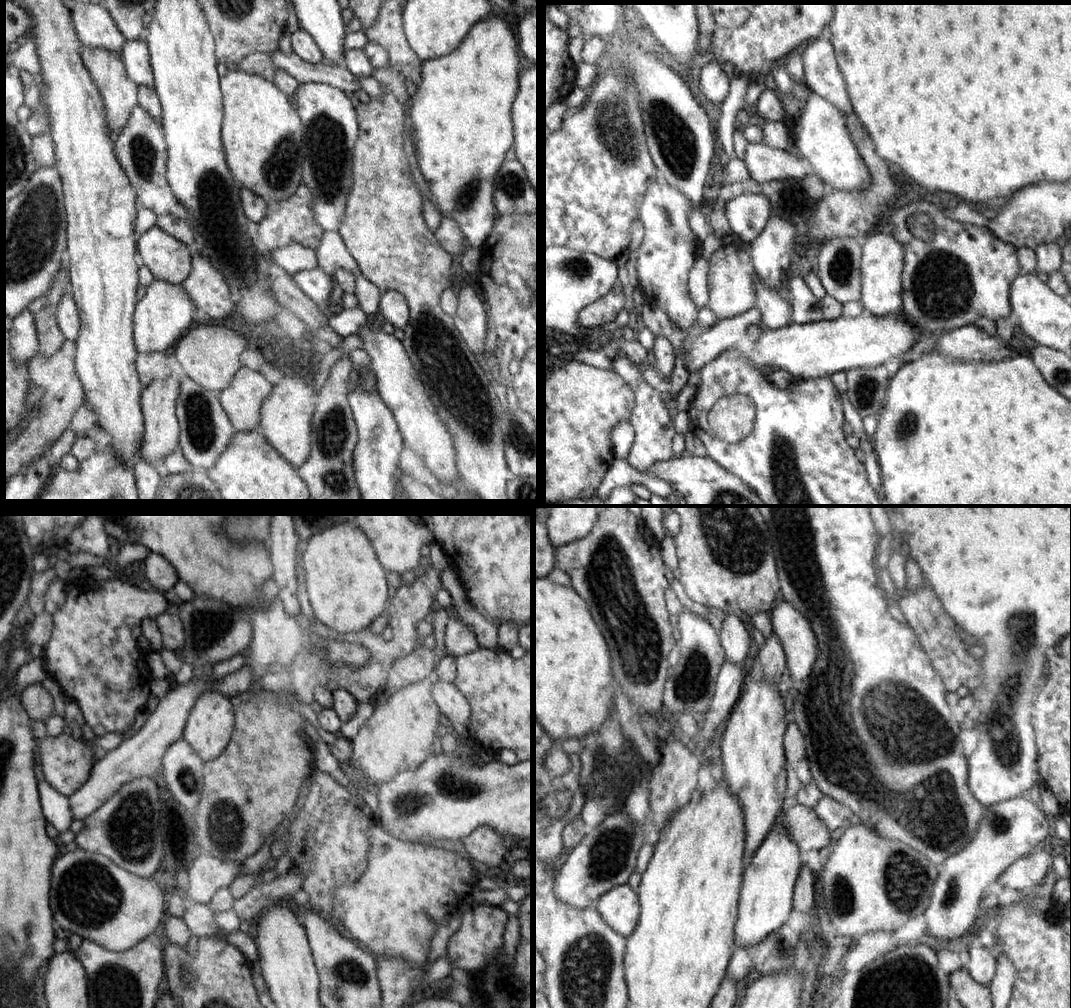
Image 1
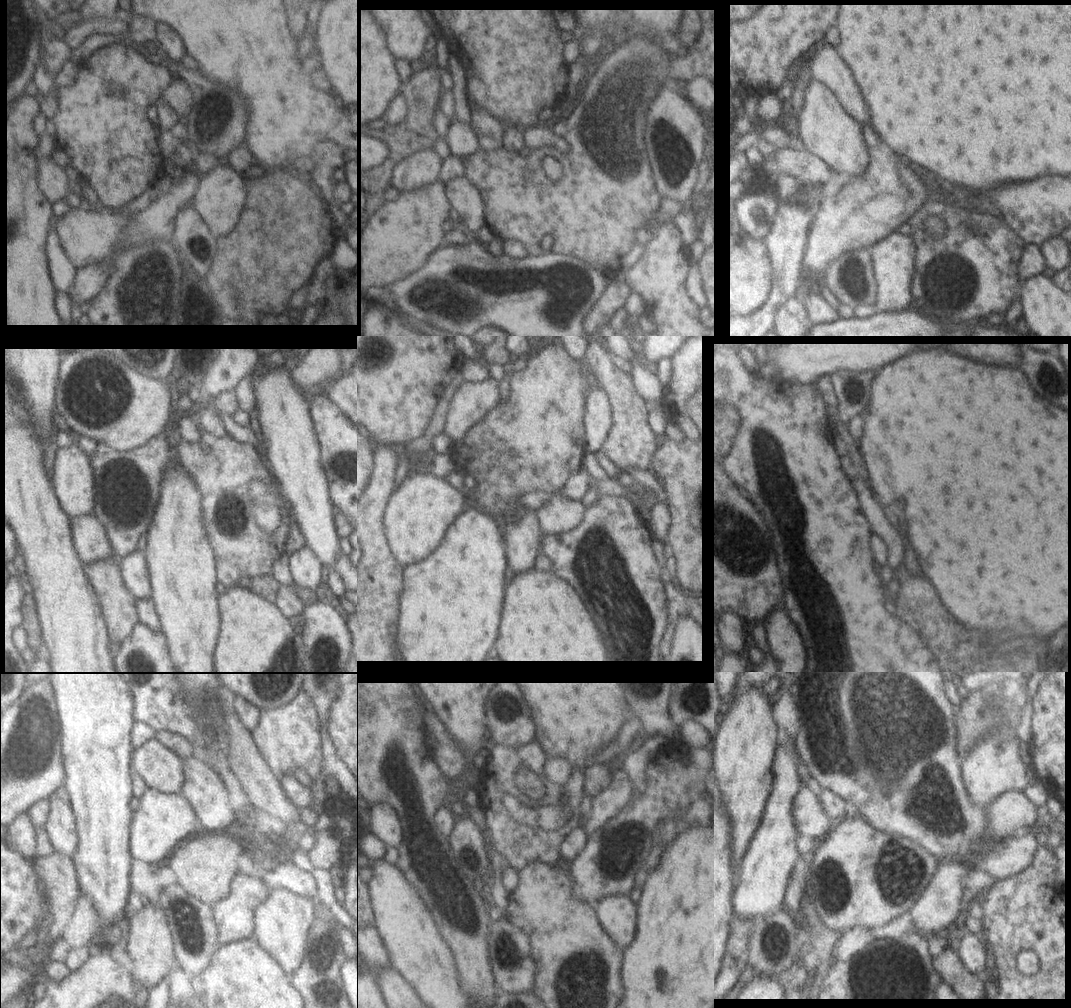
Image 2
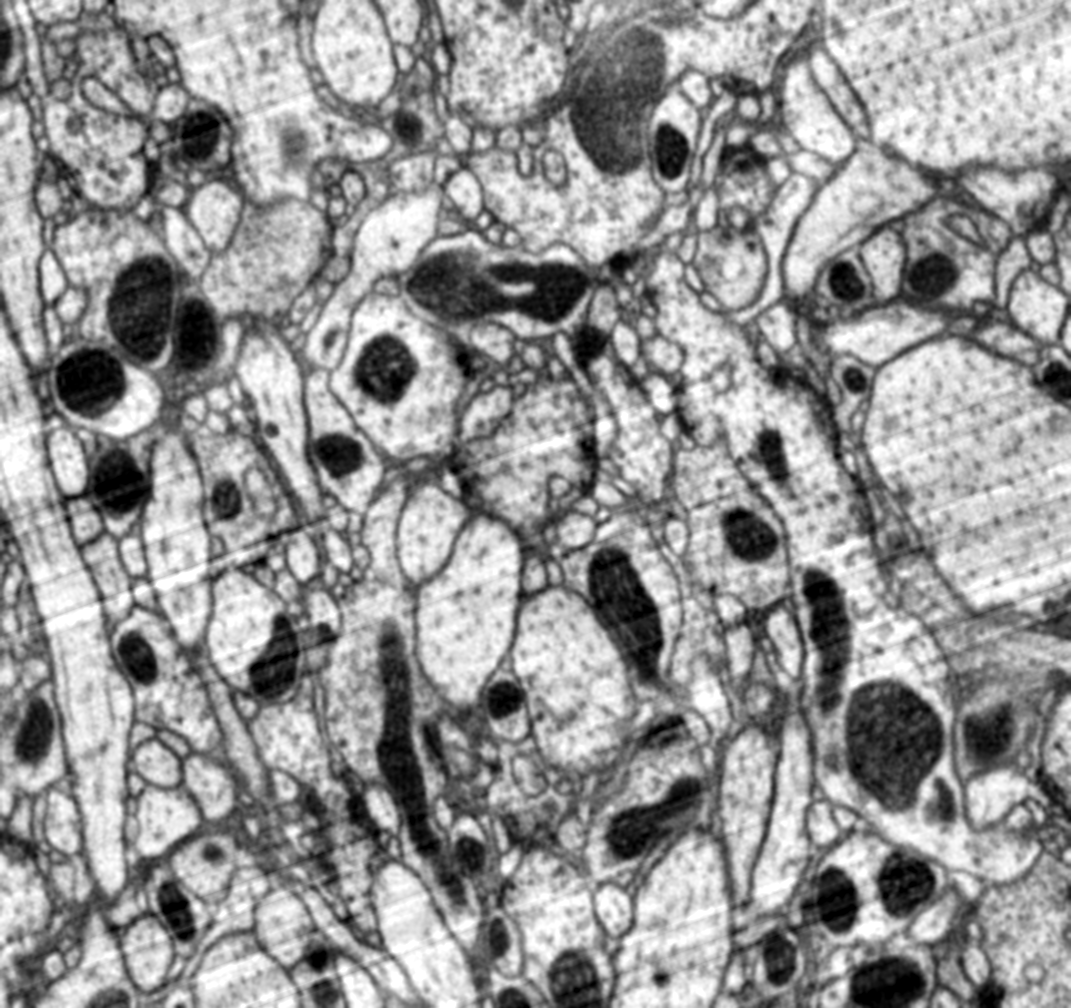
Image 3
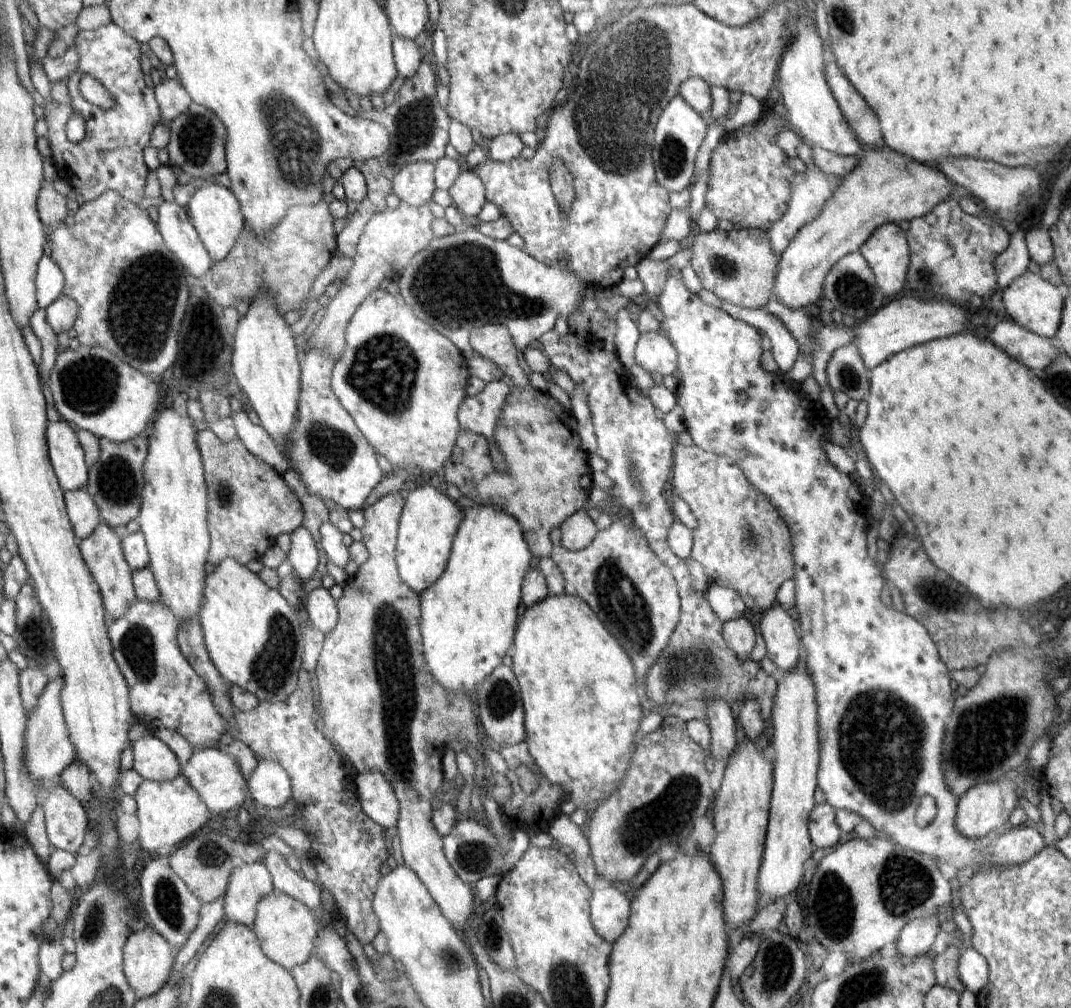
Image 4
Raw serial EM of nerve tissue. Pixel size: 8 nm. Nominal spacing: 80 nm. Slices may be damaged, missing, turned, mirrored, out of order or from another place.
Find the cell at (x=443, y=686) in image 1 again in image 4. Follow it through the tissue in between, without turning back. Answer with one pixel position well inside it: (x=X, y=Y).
(x=469, y=194)

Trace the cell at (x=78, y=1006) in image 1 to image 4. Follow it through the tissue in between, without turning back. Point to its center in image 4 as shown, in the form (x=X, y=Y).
(x=66, y=454)

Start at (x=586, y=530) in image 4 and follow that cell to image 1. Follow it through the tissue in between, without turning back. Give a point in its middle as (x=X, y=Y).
(x=570, y=520)

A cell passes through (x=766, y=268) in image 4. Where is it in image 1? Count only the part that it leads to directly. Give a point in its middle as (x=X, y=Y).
(x=733, y=292)

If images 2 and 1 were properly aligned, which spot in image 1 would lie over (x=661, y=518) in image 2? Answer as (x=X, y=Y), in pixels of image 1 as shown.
(x=673, y=532)

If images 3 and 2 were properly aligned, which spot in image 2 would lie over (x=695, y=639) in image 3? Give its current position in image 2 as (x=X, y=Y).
(x=682, y=628)

